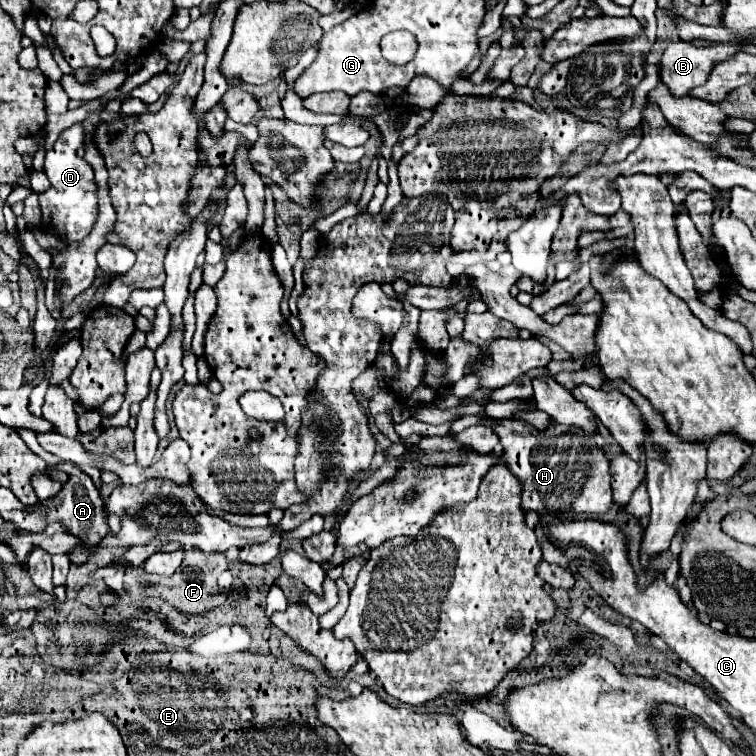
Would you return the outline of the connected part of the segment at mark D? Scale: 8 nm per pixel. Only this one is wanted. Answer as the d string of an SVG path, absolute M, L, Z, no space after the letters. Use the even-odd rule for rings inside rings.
M80 125L64 129L58 141L52 145L52 149L46 153L46 161L44 161L44 173L50 179L50 189L38 195L38 203L42 209L42 229L56 237L62 237L64 243L82 241L94 227L98 215L94 169L86 159L74 153L74 149L78 147L80 147ZM58 203L66 203L66 205L60 207L58 211Z

